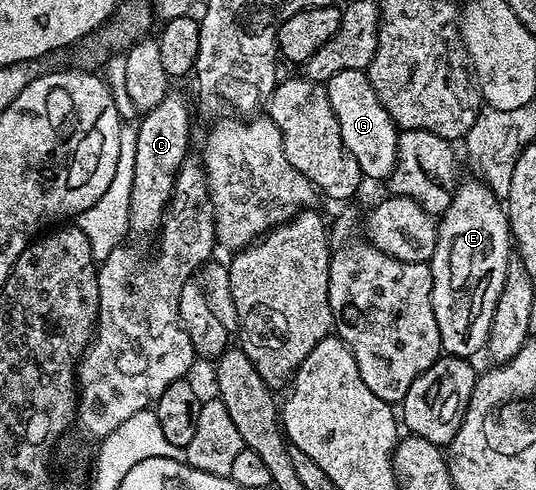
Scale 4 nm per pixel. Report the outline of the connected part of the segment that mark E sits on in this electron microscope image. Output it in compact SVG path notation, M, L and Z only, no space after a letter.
M475 181L475 183L460 182L456 186L455 194L451 196L449 209L443 212L437 226L439 228L437 245L433 249L433 257L429 264L433 277L433 317L437 317L437 329L441 333L443 351L448 355L456 355L459 359L471 359L478 351L480 354L486 348L489 337L489 321L493 321L493 309L497 309L497 297L501 297L501 285L505 285L505 265L508 264L508 257L513 253L511 225L507 222L507 212L500 199L490 191L484 182Z

